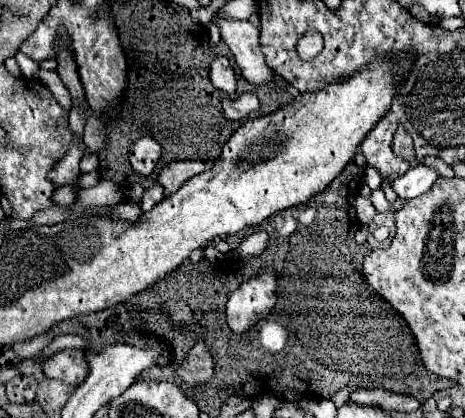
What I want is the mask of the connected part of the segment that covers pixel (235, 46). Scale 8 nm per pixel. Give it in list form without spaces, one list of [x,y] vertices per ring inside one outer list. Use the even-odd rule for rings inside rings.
[[[219,19],[213,21],[221,27],[221,37],[227,41],[241,75],[253,85],[275,85],[275,75],[265,63],[265,55],[261,53],[259,43],[259,29],[253,27],[249,21],[233,21],[233,19]]]

